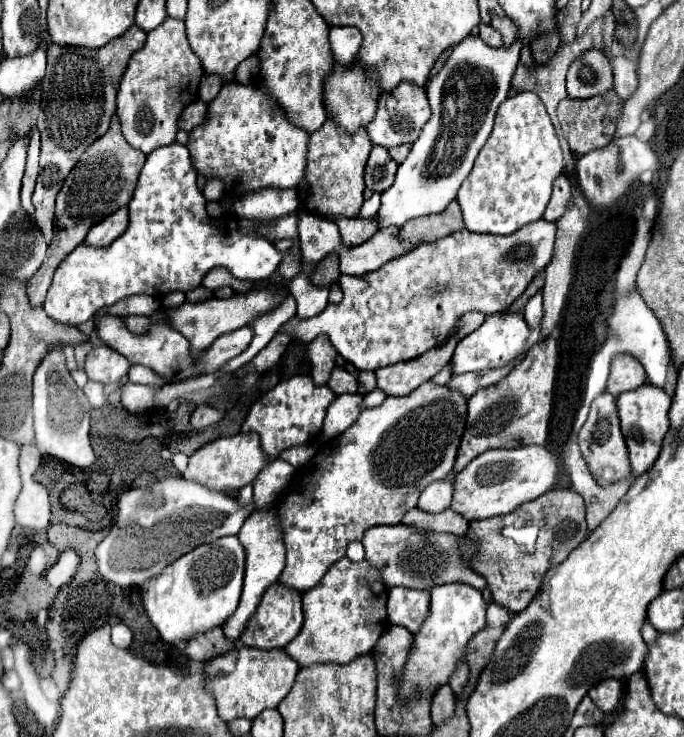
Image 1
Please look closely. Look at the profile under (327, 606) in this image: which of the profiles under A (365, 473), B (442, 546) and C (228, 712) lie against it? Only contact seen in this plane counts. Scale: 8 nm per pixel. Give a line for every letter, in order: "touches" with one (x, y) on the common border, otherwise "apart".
A: touches (324, 574)
B: touches (379, 570)
C: touches (292, 657)

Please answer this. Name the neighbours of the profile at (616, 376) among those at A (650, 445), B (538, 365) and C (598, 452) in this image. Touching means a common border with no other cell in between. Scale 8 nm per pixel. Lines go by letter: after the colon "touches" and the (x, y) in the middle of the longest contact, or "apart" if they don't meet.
A: touches (632, 390)
B: apart
C: touches (611, 393)

